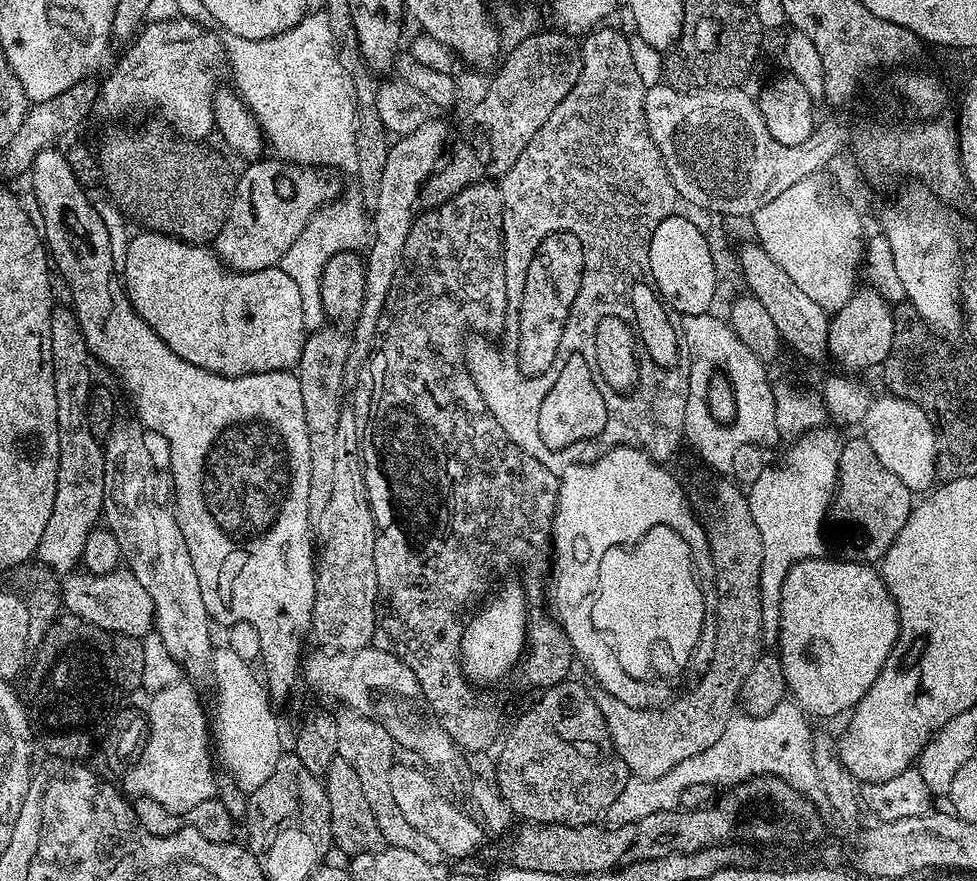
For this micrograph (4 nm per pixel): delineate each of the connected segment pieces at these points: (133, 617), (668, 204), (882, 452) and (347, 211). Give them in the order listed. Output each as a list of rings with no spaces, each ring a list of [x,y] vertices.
[[[121,566],[116,571],[101,576],[76,570],[65,575],[63,580],[64,585],[61,586],[60,592],[58,591],[58,596],[71,615],[117,636],[143,637],[153,631],[156,622],[154,602],[150,602],[150,594],[146,594],[142,582],[138,582],[138,578],[134,578],[134,574],[128,571],[127,567]]]
[[[597,27],[583,37],[582,74],[578,82],[558,102],[558,110],[546,118],[546,126],[530,138],[530,146],[518,154],[518,162],[499,181],[498,187],[504,203],[502,230],[504,231],[504,264],[508,268],[525,265],[528,257],[537,249],[537,243],[544,234],[557,228],[572,228],[580,232],[580,240],[588,244],[592,231],[600,219],[620,220],[620,229],[608,230],[608,240],[612,240],[612,252],[620,240],[640,240],[640,244],[650,244],[654,230],[664,220],[666,214],[677,211],[676,187],[664,165],[658,146],[648,133],[644,121],[645,86],[638,78],[634,58],[630,55],[630,39],[616,28]]]
[[[891,394],[877,395],[862,425],[862,438],[870,442],[870,450],[878,454],[878,462],[901,480],[913,494],[924,494],[937,483],[936,474],[936,427],[932,419],[914,402]]]
[[[352,194],[345,200],[333,199],[324,205],[315,216],[310,218],[306,230],[298,234],[298,242],[286,250],[281,258],[279,267],[284,269],[290,278],[294,278],[298,286],[298,294],[302,294],[302,310],[304,311],[304,327],[315,330],[325,323],[324,307],[320,297],[320,283],[322,282],[322,270],[330,258],[343,252],[359,253],[360,247],[367,245],[370,240],[370,216],[366,211],[359,195]]]

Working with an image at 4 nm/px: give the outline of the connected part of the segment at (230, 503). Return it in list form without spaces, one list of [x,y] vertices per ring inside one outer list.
[[[49,146],[36,155],[30,169],[32,176],[32,196],[36,199],[36,208],[40,211],[38,224],[42,229],[44,243],[48,249],[51,263],[60,271],[62,279],[68,283],[72,291],[70,307],[76,313],[76,321],[84,335],[84,341],[89,353],[96,356],[120,379],[120,384],[132,395],[132,404],[136,407],[135,419],[139,420],[144,427],[151,432],[162,434],[170,446],[170,462],[172,463],[172,487],[176,502],[176,521],[182,530],[182,538],[186,538],[186,550],[190,550],[190,562],[194,562],[194,574],[198,574],[198,586],[202,590],[202,602],[206,602],[206,610],[209,617],[217,625],[231,626],[234,624],[249,624],[258,630],[258,642],[260,643],[260,660],[268,663],[268,676],[266,675],[266,687],[271,699],[284,700],[292,692],[296,680],[302,676],[302,655],[300,651],[304,648],[304,639],[309,639],[312,630],[312,615],[314,614],[314,602],[316,601],[316,566],[317,557],[314,555],[314,544],[312,548],[312,536],[314,540],[313,521],[308,514],[310,506],[310,430],[306,430],[306,406],[302,406],[302,386],[300,377],[295,371],[285,370],[283,372],[259,372],[258,374],[246,374],[245,376],[219,376],[210,370],[202,370],[198,366],[190,366],[186,358],[178,358],[174,350],[134,310],[130,302],[128,292],[124,288],[123,279],[114,268],[114,259],[111,258],[110,236],[106,230],[106,223],[99,217],[99,210],[95,203],[88,201],[85,185],[74,178],[74,170],[70,170],[70,162],[59,147]]]

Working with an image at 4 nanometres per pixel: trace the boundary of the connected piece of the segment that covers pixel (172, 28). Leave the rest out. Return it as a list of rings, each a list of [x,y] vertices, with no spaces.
[[[175,19],[156,20],[152,25],[149,23],[125,47],[129,48],[125,50],[124,57],[113,66],[112,73],[100,84],[98,108],[108,116],[128,116],[131,112],[152,112],[157,108],[165,116],[161,116],[165,121],[176,120],[174,128],[181,137],[193,142],[204,142],[214,132],[213,96],[218,91],[216,67],[220,64],[221,37],[188,19]]]

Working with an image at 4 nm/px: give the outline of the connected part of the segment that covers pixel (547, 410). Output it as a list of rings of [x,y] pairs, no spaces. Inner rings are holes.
[[[577,358],[574,362],[564,362],[564,368],[572,367],[572,372],[568,372],[568,376],[556,375],[554,378],[554,374],[548,372],[548,376],[543,378],[548,382],[548,390],[544,392],[542,402],[539,402],[540,432],[546,444],[550,446],[562,446],[586,434],[594,434],[604,424],[606,406],[602,404],[598,396],[600,392],[592,382],[592,371],[588,369],[588,363],[584,358]]]

